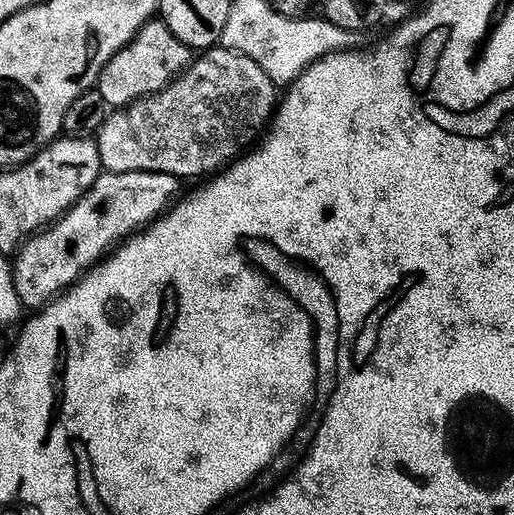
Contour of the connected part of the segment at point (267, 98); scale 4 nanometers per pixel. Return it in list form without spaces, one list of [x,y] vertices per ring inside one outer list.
[[[222,46],[204,49],[198,56],[201,57],[199,57],[198,60],[196,57],[184,72],[179,73],[175,79],[170,80],[167,86],[163,86],[163,90],[159,90],[150,96],[139,98],[135,102],[126,104],[124,108],[110,111],[108,115],[106,115],[105,120],[95,133],[99,158],[101,159],[101,166],[104,171],[134,172],[135,170],[143,170],[144,172],[171,174],[178,178],[184,178],[184,176],[201,176],[197,178],[205,178],[236,160],[239,154],[244,153],[246,149],[266,131],[267,125],[272,121],[274,111],[279,103],[279,88],[278,85],[273,82],[272,78],[264,72],[262,66],[259,66],[257,62],[249,58],[247,54],[239,53],[233,49],[227,49]]]

